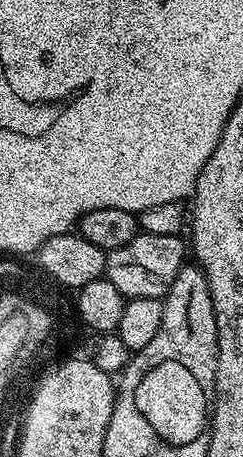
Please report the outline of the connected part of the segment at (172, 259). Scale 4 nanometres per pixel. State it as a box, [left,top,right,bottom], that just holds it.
[104,232,186,298]

